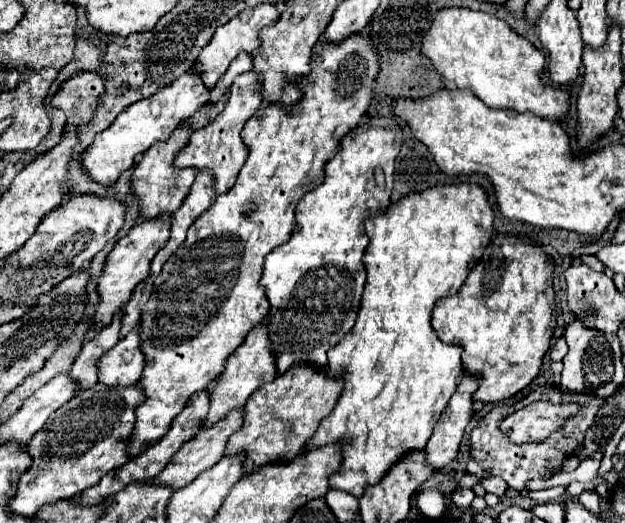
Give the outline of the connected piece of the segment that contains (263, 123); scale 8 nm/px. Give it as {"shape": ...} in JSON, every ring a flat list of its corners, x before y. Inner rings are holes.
{"shape":[[352,35,340,45,320,41,314,51,310,61,312,71,298,83,300,89,304,89,302,101,292,109,276,109,276,105,260,107,244,125,242,139,248,147,248,157,236,185,224,193,224,197,216,197,212,207,192,223,184,245,170,255,160,275,154,279,152,295,144,305,140,319,140,351,144,353,146,363,140,377,140,389,146,401,136,407,136,423,126,451,130,459,168,433,172,419,186,407,190,397,208,389,220,375,220,369,224,369,224,361,244,343,246,335,264,321,268,315,268,299,260,285,264,257,290,239,296,225,294,209,298,201,324,183,324,167,338,153,340,139,358,125,370,105,378,69,378,57,370,37]]}

